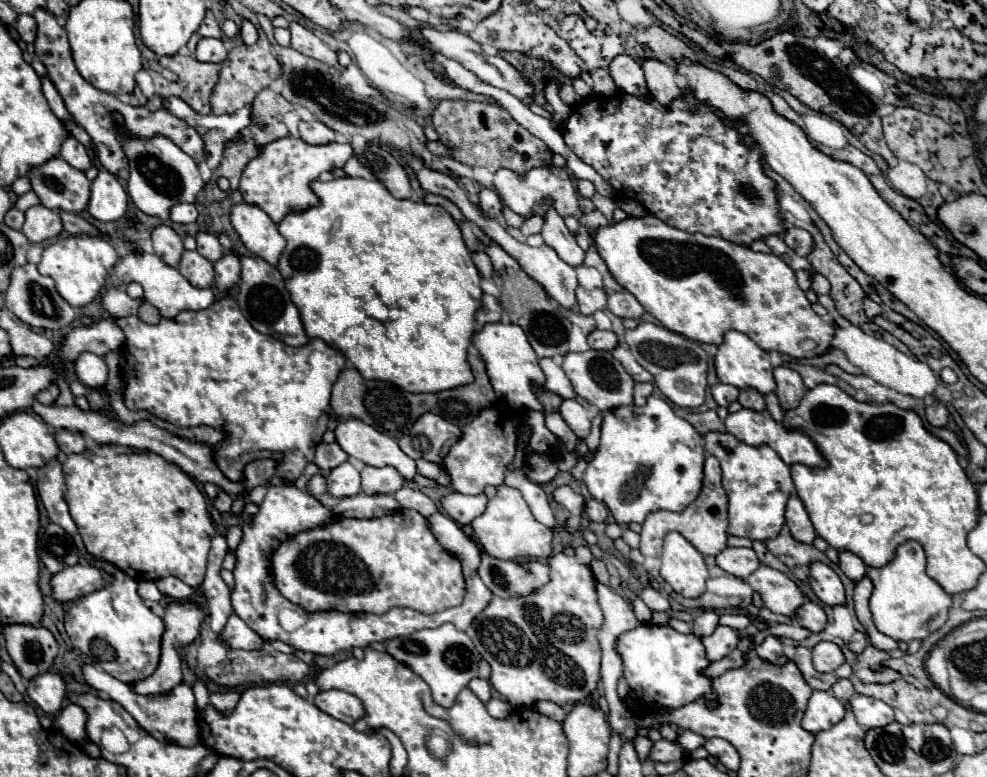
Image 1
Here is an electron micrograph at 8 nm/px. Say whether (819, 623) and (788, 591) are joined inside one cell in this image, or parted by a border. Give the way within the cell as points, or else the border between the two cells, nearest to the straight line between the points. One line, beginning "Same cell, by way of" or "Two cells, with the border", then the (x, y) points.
Two cells, with the border (792, 619), (793, 616), (796, 614), (796, 609), (798, 609), (798, 607), (800, 607), (802, 603), (805, 603), (805, 600), (807, 599)

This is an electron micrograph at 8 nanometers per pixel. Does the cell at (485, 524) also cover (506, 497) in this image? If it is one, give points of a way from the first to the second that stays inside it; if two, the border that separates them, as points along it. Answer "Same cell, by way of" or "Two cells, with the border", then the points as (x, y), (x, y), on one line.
Same cell, by way of (494, 506)

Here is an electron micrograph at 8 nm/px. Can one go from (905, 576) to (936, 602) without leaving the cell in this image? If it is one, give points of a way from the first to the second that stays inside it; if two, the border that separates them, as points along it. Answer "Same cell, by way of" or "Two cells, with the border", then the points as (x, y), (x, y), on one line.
Same cell, by way of (921, 593)

